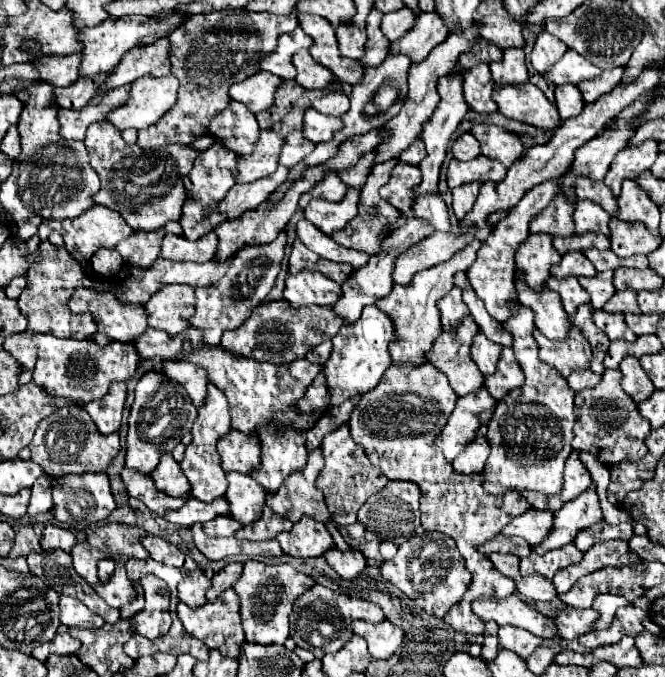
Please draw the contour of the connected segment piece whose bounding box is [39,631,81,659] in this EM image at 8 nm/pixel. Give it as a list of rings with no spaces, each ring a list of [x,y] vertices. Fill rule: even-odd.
[[[67,631],[63,633],[57,633],[53,641],[49,641],[45,647],[39,647],[39,657],[45,659],[47,655],[71,655],[71,653],[77,653],[77,649],[81,647],[81,643],[77,643],[77,639],[73,639]]]

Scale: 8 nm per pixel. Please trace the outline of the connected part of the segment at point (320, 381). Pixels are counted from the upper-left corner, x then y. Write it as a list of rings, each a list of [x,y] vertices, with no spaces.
[[[323,373],[317,375],[317,379],[313,381],[313,385],[309,387],[309,391],[305,393],[305,397],[299,401],[299,411],[311,413],[311,411],[327,411],[329,409],[329,391],[325,387],[325,377]]]

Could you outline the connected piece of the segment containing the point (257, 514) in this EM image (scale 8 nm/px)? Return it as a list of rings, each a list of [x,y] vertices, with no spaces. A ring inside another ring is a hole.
[[[229,473],[229,487],[225,499],[229,501],[229,515],[243,525],[261,519],[265,507],[265,491],[249,475]]]

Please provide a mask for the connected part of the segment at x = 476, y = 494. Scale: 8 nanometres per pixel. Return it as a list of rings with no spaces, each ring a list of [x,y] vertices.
[[[393,363],[381,377],[381,383],[359,397],[357,407],[349,417],[349,431],[355,443],[367,449],[373,465],[383,469],[387,479],[419,485],[423,529],[441,531],[457,541],[457,549],[467,561],[473,581],[469,591],[443,621],[455,631],[479,635],[483,633],[485,623],[471,611],[473,599],[509,597],[515,591],[515,583],[501,575],[485,555],[477,553],[477,547],[495,537],[513,517],[531,509],[531,503],[517,491],[505,491],[503,495],[487,493],[481,489],[481,475],[457,475],[451,463],[441,455],[435,437],[445,427],[455,401],[457,395],[449,387],[449,381],[431,363],[421,363],[421,367],[413,367],[413,363]]]

